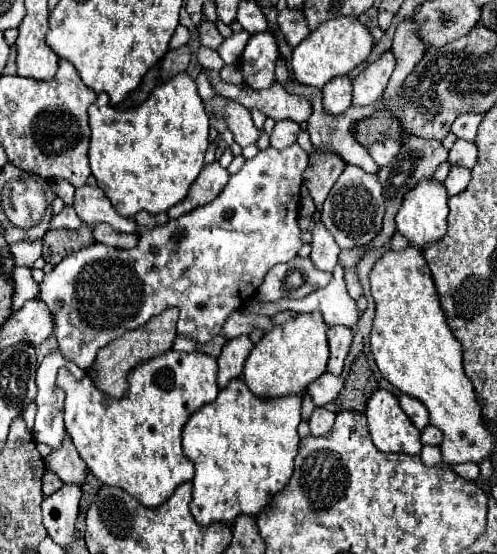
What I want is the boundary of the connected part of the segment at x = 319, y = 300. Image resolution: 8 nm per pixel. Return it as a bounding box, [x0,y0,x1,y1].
[243,266,360,326]

